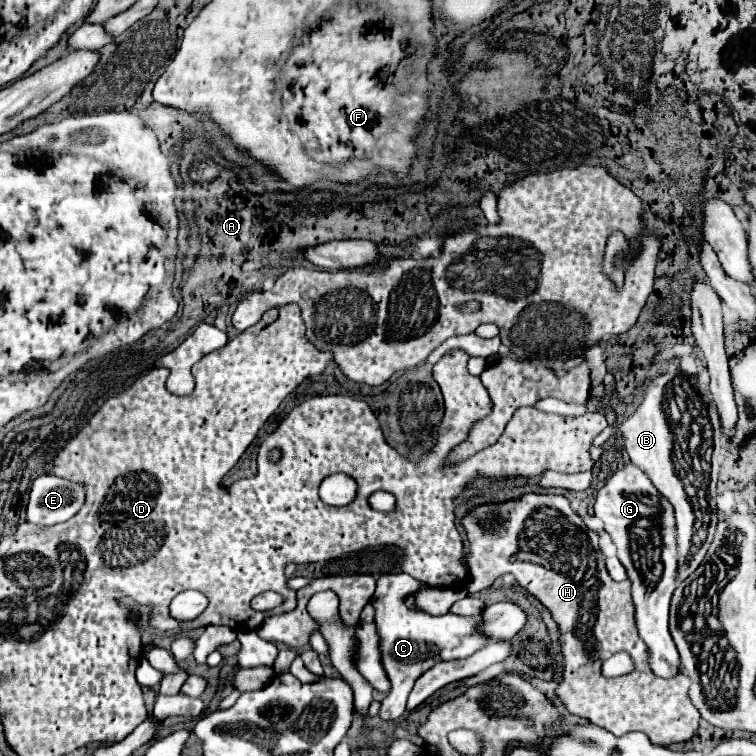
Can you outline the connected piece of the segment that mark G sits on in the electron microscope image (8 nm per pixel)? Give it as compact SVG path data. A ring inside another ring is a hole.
M628 463L620 471L616 471L608 483L598 491L594 503L596 517L604 523L604 531L612 537L618 559L628 571L628 579L632 581L632 599L636 605L636 623L642 641L650 653L650 667L660 677L674 677L680 669L680 655L674 645L674 639L668 631L668 607L676 581L676 521L674 507L664 499L652 481L646 477L642 469ZM664 551L672 551L672 557L658 557Z

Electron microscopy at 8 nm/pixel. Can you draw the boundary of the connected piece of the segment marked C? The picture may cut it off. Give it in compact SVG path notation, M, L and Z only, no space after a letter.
M388 573L378 577L376 581L376 593L372 605L376 607L376 627L382 637L382 663L392 683L392 695L394 695L394 713L378 713L380 719L384 721L398 719L406 711L406 699L416 679L424 671L428 671L440 661L470 657L490 641L482 631L482 621L484 621L482 615L462 617L446 613L446 615L431 616L410 611L404 603L404 597L408 593L416 593L416 589L422 589L422 585L406 573Z

